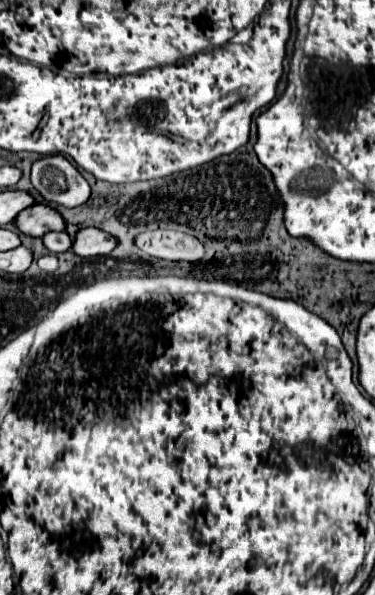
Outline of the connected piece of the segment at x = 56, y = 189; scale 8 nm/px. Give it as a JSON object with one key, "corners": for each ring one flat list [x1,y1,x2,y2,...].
{"corners":[[62,154,36,160,32,164,30,182,46,202,54,202,66,208,80,206,90,198,90,186,86,178]]}

